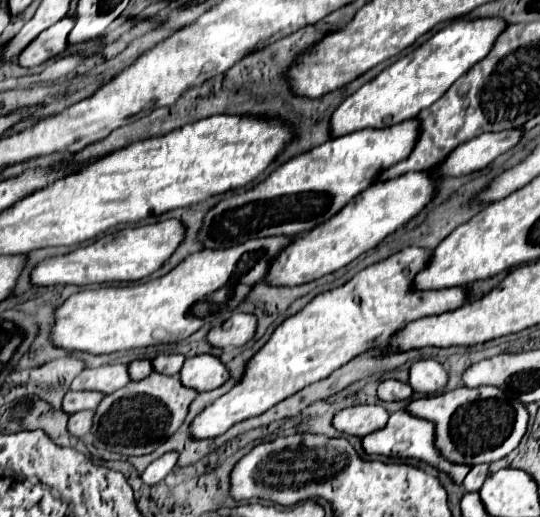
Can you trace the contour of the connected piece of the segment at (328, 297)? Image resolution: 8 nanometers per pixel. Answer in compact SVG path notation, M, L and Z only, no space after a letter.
M423 247L401 249L385 261L359 271L345 285L319 293L305 309L285 319L275 329L269 343L247 363L243 381L195 417L191 423L193 437L211 439L223 435L235 423L257 417L303 387L323 381L357 355L383 347L407 323L465 305L469 301L467 287L435 291L415 289L415 275L429 265L431 255L433 251Z

